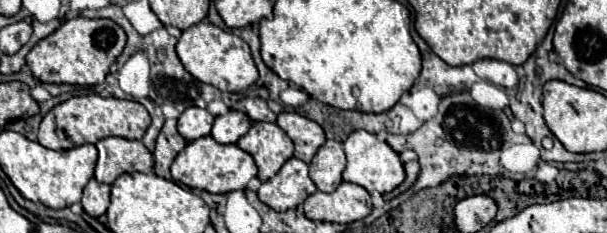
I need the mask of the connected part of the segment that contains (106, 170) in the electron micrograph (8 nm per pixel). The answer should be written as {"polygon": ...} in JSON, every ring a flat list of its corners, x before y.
{"polygon":[[103,138,97,144,99,158,95,166,95,180,113,184,113,180,125,172,151,172,153,156,139,140,127,138]]}

